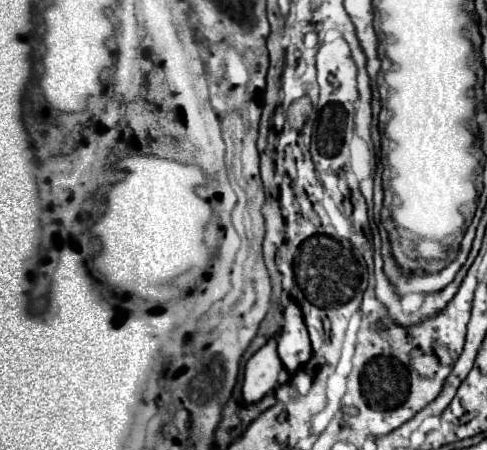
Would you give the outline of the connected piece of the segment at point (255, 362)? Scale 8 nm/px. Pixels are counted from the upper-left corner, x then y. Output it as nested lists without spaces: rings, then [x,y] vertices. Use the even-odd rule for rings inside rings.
[[[270,339],[258,349],[244,367],[242,397],[246,403],[256,403],[274,389],[274,381],[282,371],[282,361],[276,353],[276,339]]]

